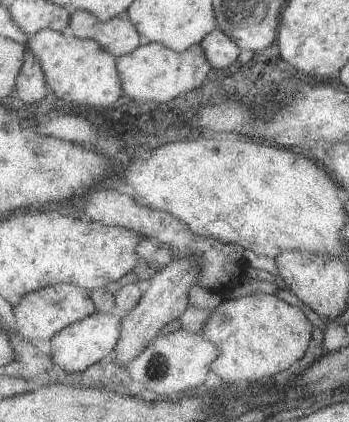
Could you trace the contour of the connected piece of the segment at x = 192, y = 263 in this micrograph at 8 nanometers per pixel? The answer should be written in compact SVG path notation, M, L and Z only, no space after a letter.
M174 259L166 267L157 271L143 284L144 295L140 303L129 313L123 315L122 334L116 346L114 365L127 367L136 357L140 357L146 347L152 342L164 325L178 319L188 303L188 289L196 284L198 273L196 259Z

